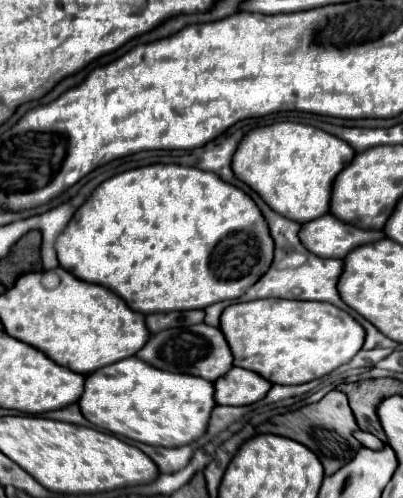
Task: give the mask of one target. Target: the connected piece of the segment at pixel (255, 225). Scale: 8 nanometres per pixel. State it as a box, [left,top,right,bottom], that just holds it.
[56,164,274,314]

